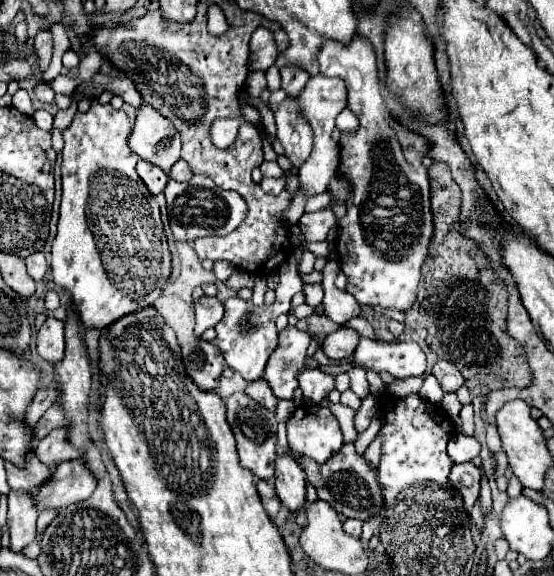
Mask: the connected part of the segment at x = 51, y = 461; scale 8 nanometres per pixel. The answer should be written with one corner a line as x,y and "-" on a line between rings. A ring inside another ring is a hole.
63,427
53,429
47,437
43,437
37,445
37,457
41,463
45,463
47,467
55,467
61,461
67,459
75,459
77,457
77,447
71,447
71,443
67,443
67,431
63,431

